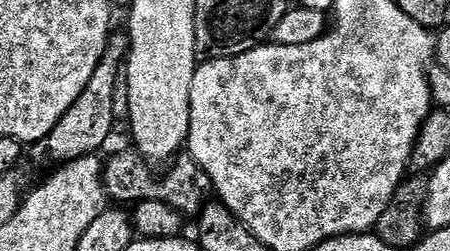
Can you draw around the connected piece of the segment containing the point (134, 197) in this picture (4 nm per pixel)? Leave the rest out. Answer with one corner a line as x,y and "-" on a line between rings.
130,154
115,155
111,160
106,160
102,174
102,183
106,187
108,200
115,202
116,199
119,202
116,204
119,205
127,205
123,203
134,205
144,199
160,199
163,203
169,204
173,210
182,213
184,216
198,216
205,202
205,196
203,196
202,189
199,188
201,168
191,158
190,154
180,154
166,168
168,171
160,179
155,175
151,175
150,169
152,170
152,168
138,154

